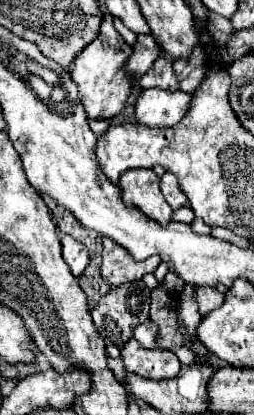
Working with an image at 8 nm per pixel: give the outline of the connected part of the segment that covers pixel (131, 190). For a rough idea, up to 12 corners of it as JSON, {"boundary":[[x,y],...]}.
{"boundary":[[127,170],[119,186],[123,202],[139,206],[159,224],[173,210],[153,170]]}

